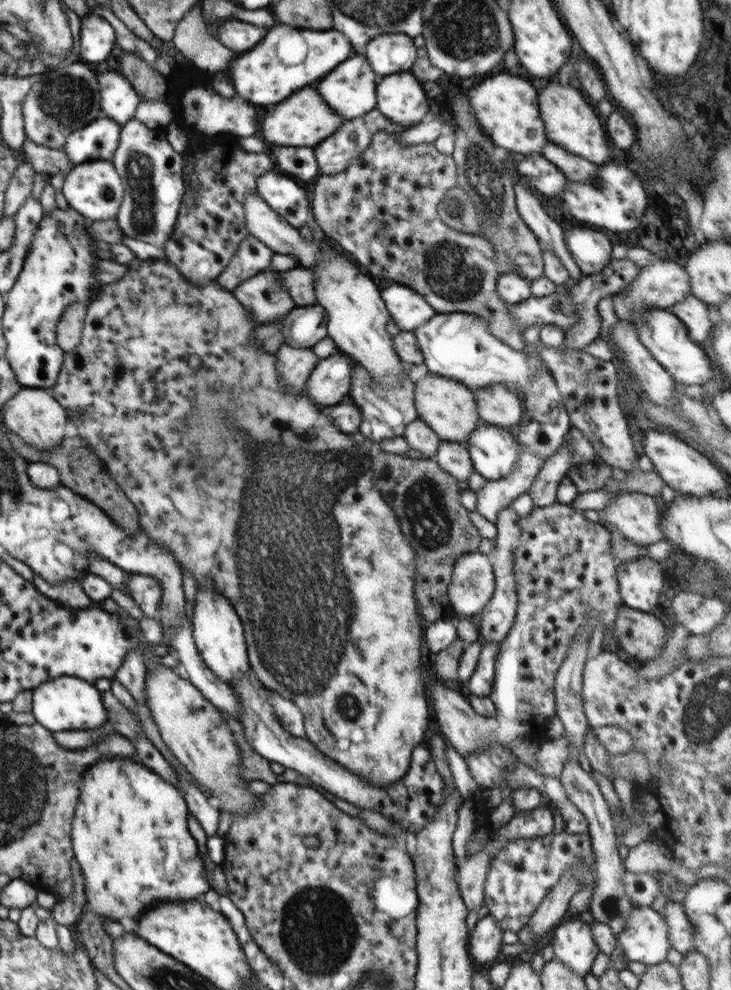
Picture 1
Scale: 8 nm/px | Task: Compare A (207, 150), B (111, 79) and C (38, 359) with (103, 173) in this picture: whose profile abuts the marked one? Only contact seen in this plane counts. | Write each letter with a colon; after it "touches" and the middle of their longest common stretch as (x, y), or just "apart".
A: apart
B: apart
C: touches (79, 213)

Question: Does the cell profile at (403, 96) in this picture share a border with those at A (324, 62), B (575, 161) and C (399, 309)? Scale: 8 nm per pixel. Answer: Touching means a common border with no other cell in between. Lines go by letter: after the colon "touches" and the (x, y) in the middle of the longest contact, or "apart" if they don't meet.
A: apart
B: apart
C: apart

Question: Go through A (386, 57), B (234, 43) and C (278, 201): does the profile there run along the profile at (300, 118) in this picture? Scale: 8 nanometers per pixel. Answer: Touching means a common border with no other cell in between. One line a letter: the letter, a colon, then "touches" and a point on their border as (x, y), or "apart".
A: apart
B: apart
C: apart

